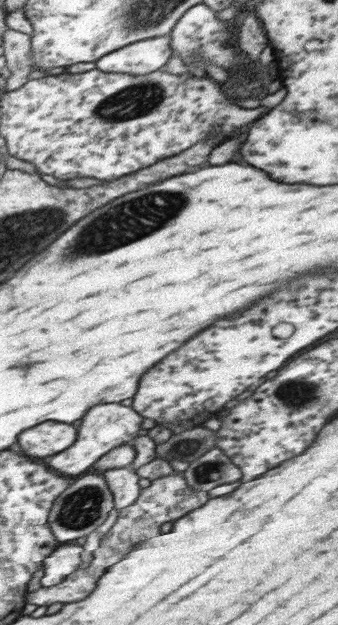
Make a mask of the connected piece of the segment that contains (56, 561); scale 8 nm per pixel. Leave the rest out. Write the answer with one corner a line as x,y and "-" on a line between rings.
72,542
64,543
64,546
58,548
45,560
44,576
41,579
42,587
53,587
66,580
72,572
76,573
82,558
80,552
84,548

